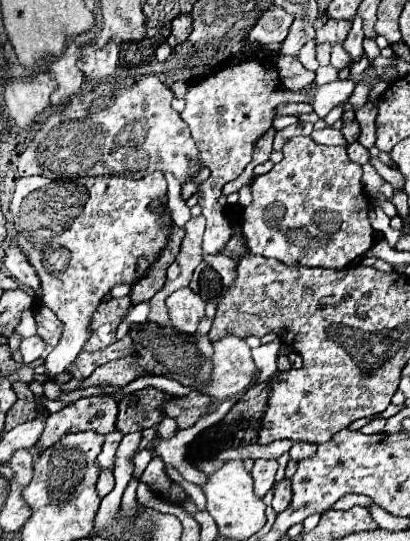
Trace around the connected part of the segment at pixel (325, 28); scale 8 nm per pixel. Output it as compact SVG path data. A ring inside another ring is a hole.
M328 19L316 31L316 45L322 45L322 43L338 45L338 43L342 43L346 39L348 31L350 31L350 25L352 25L352 21L334 21L334 19Z

